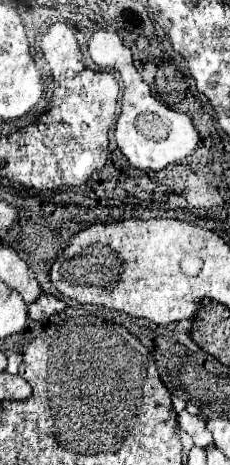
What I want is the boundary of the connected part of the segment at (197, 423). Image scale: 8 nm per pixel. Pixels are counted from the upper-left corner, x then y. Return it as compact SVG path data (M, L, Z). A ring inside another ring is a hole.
M182 411L182 413L178 413L178 425L192 437L196 447L206 449L208 445L212 445L212 435L210 435L210 431L206 431L202 417L194 417L188 411Z

